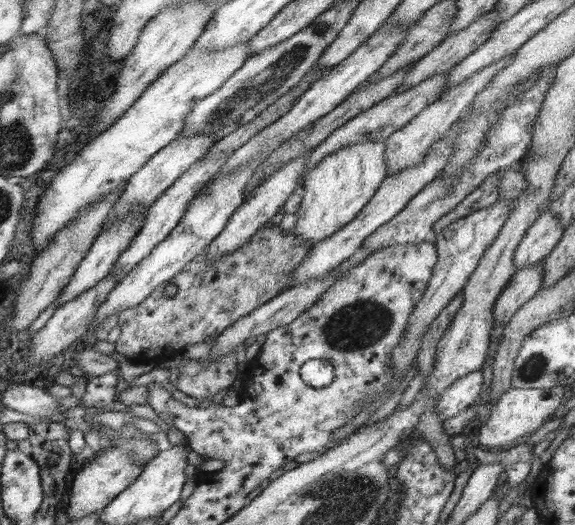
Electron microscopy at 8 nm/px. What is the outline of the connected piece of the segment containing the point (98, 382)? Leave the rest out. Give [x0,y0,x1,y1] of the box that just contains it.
[80,371,118,410]

